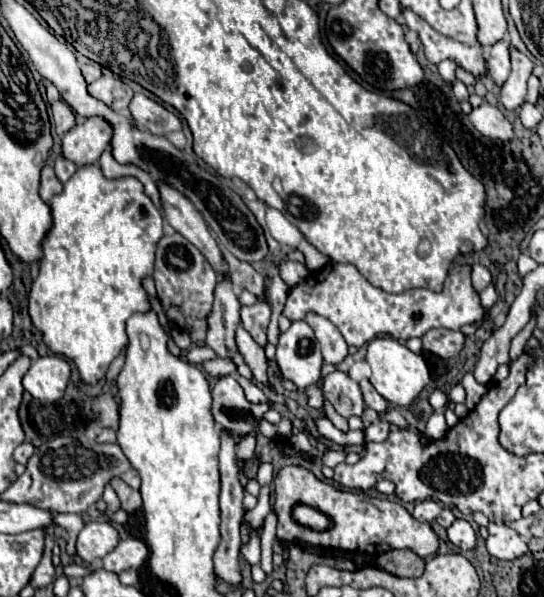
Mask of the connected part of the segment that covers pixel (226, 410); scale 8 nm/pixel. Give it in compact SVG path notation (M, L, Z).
M232 376L220 378L212 388L214 422L232 438L244 438L246 434L252 434L266 412L268 402L248 402L244 390Z

